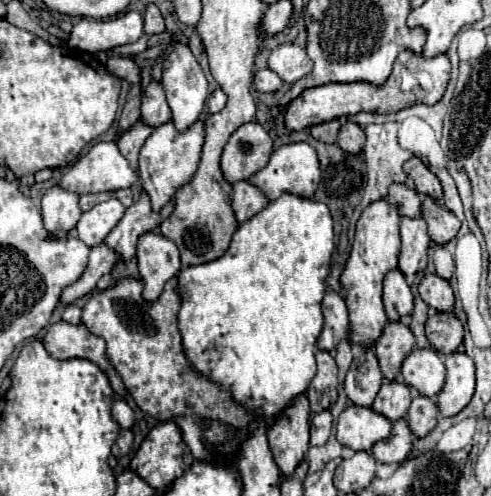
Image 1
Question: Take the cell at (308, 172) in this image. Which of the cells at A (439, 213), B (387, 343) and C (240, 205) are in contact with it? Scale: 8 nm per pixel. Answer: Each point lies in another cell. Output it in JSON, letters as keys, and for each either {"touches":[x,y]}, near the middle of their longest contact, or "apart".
{"A":"apart","B":"apart","C":{"touches":[259,189]}}

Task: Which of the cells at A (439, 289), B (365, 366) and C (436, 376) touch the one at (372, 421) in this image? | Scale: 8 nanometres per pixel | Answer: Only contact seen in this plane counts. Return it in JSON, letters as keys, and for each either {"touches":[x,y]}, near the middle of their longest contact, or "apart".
{"A":"apart","B":{"touches":[360,406]},"C":"apart"}

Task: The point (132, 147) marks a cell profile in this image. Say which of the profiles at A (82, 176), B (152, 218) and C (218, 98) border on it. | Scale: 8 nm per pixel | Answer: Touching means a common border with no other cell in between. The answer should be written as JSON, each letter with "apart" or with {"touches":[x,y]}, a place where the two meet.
{"A":{"touches":[124,157]},"B":"apart","C":"apart"}

